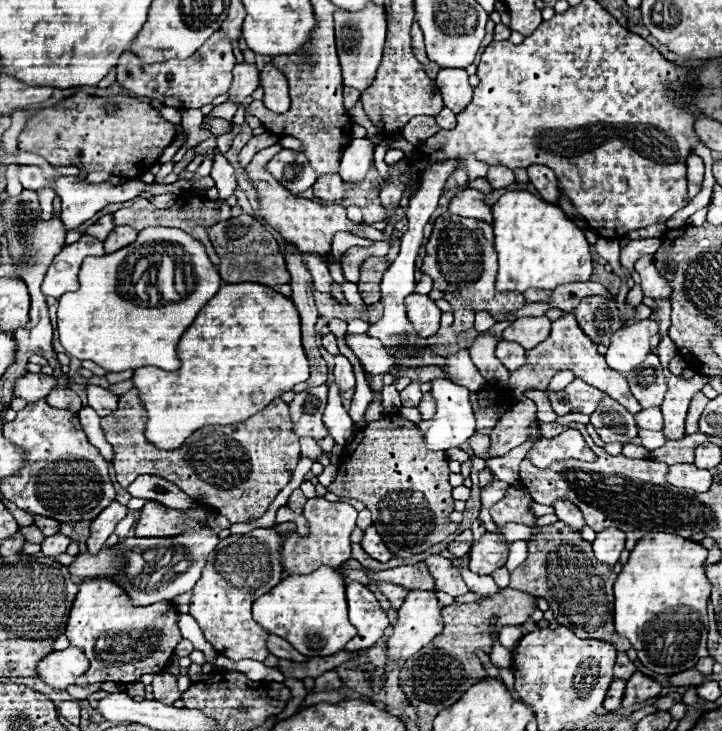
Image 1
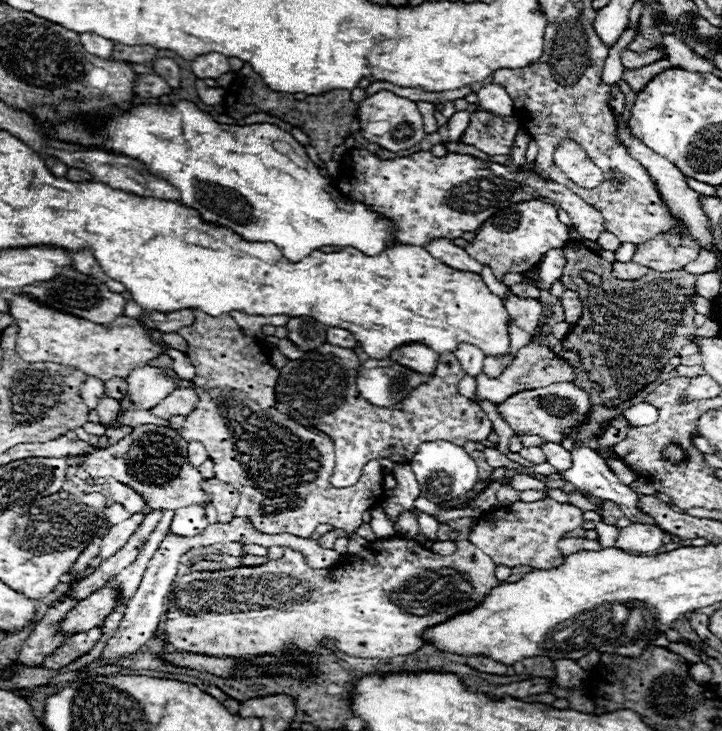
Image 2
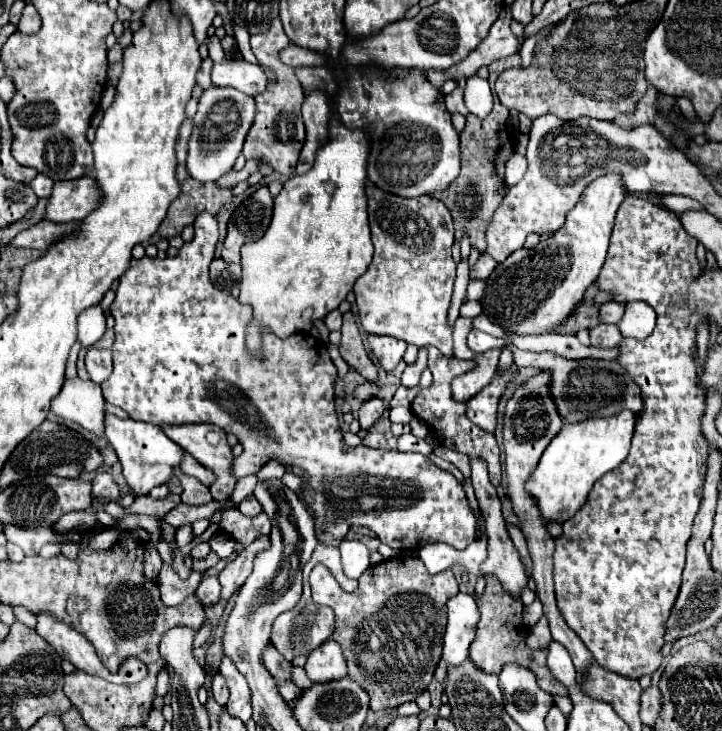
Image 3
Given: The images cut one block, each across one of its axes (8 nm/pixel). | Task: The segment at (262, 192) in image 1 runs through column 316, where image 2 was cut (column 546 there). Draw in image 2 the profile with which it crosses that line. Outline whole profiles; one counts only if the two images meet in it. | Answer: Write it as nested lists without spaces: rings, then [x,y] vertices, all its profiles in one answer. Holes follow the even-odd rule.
[[[530,200],[512,204],[510,208],[504,208],[496,212],[488,222],[484,222],[478,230],[474,240],[470,240],[464,250],[478,260],[484,266],[490,266],[498,282],[502,282],[504,274],[508,272],[528,272],[544,258],[544,254],[552,248],[562,248],[568,240],[568,226],[562,224],[556,216],[556,206],[542,202],[542,200]]]

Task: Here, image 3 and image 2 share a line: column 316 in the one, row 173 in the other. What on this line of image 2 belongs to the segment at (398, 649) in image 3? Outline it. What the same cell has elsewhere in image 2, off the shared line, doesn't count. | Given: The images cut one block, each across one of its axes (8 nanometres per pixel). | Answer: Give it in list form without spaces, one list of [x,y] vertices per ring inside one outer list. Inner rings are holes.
[[[562,140],[554,152],[556,166],[578,186],[596,188],[604,182],[602,170],[586,156],[586,152],[574,140]]]

